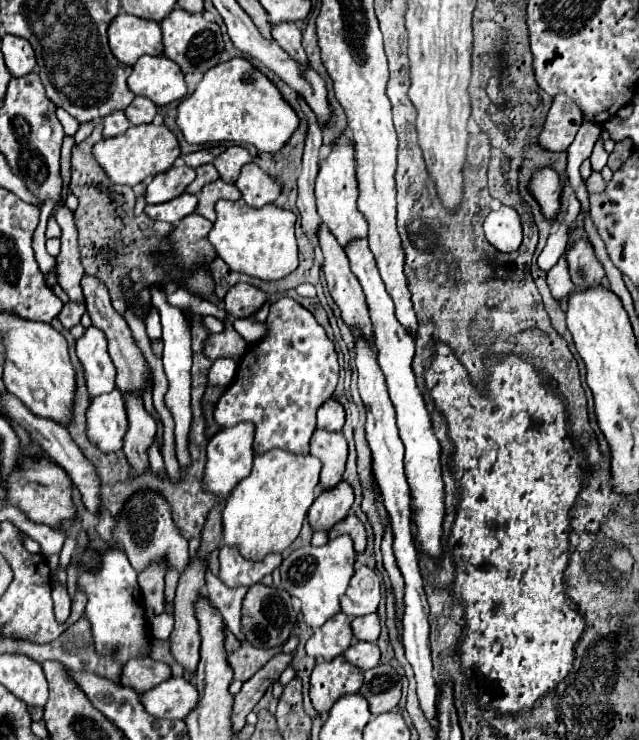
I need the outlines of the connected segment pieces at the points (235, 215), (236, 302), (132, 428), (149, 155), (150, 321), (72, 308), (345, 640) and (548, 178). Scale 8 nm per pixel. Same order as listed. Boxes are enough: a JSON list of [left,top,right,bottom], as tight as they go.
[[208,199,298,281],[224,283,266,317],[124,397,156,475],[92,123,180,187],[146,306,160,339],[58,301,86,331],[306,613,352,661],[530,169,560,217]]

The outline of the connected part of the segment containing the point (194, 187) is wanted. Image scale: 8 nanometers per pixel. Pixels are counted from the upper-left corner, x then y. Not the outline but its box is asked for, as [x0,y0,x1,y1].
[186,165,218,193]

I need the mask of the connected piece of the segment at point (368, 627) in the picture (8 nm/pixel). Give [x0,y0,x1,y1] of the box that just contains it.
[352,613,380,643]

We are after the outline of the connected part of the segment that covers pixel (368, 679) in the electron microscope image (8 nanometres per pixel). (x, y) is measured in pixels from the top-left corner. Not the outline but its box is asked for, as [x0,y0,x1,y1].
[360,665,402,715]

